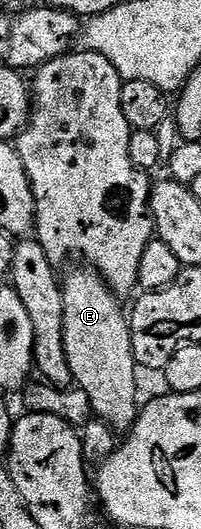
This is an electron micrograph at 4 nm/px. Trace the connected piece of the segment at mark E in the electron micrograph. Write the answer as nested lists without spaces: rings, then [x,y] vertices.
[[[93,269],[74,271],[65,276],[62,283],[64,297],[64,353],[68,353],[68,369],[72,369],[74,383],[90,398],[90,410],[115,432],[126,433],[138,419],[138,374],[140,368],[134,361],[130,321],[127,312],[122,312],[119,296],[110,290],[105,279]]]

